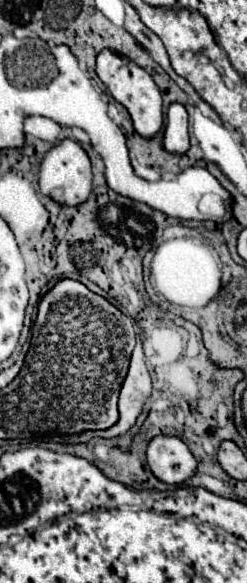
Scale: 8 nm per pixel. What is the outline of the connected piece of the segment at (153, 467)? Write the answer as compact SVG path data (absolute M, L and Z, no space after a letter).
M154 437L146 451L148 467L156 479L180 485L196 473L198 461L178 437Z

